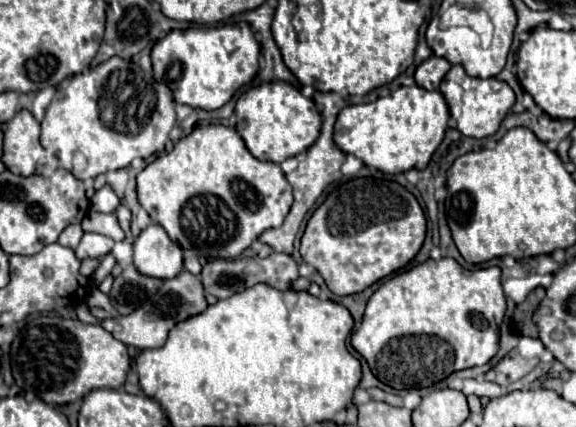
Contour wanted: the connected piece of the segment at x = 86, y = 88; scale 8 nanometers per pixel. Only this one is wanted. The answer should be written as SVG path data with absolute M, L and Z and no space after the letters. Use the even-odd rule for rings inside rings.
M111 57L91 71L73 75L69 85L55 93L41 121L41 145L55 153L61 167L77 179L95 179L99 173L127 167L133 159L161 153L175 123L175 101L169 87L155 81L137 63Z

